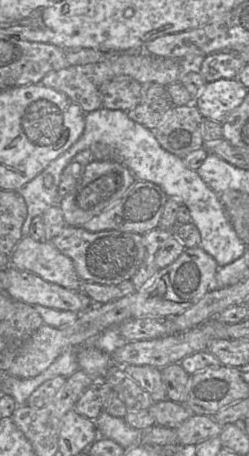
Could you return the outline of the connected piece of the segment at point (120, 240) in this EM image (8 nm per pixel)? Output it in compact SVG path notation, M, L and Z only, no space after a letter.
M68 226L50 241L61 253L71 258L81 281L118 285L130 280L146 257L142 234L105 230L90 232L81 226Z

